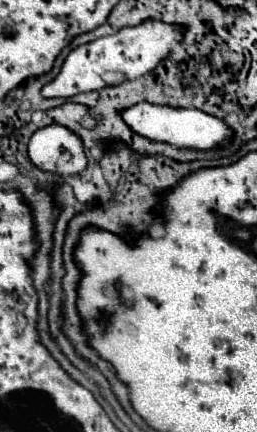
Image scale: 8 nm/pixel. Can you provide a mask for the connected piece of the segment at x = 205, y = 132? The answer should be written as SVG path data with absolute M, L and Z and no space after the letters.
M145 101L129 109L123 109L121 117L137 135L147 137L151 141L171 143L173 147L227 147L233 141L233 129L223 119L193 107L175 109L169 105L155 105Z

